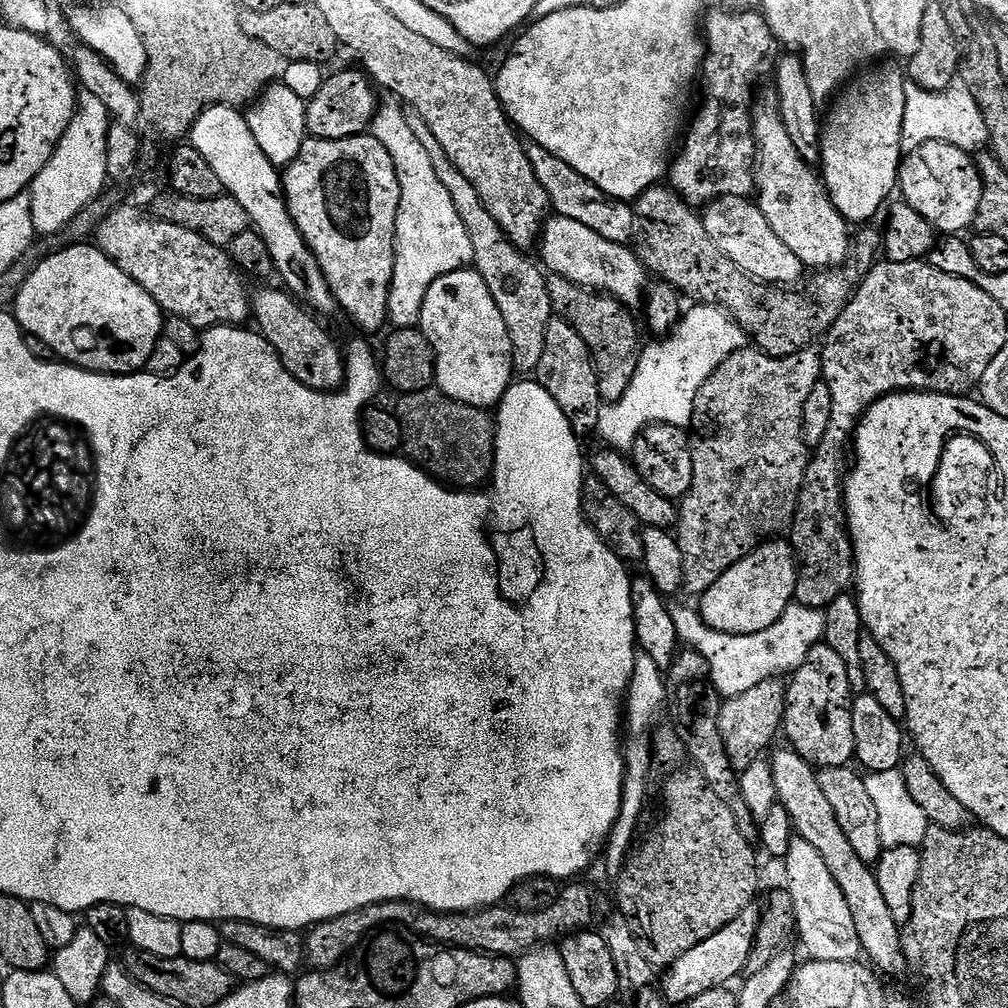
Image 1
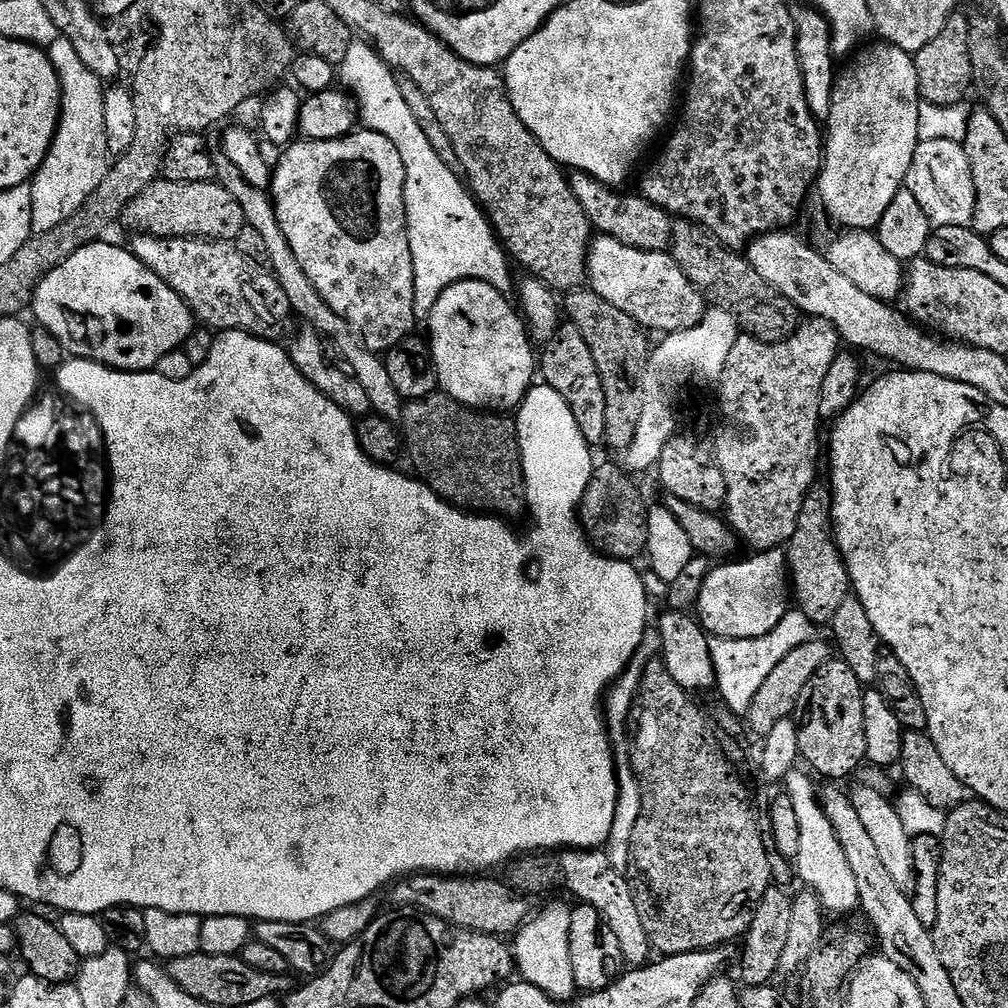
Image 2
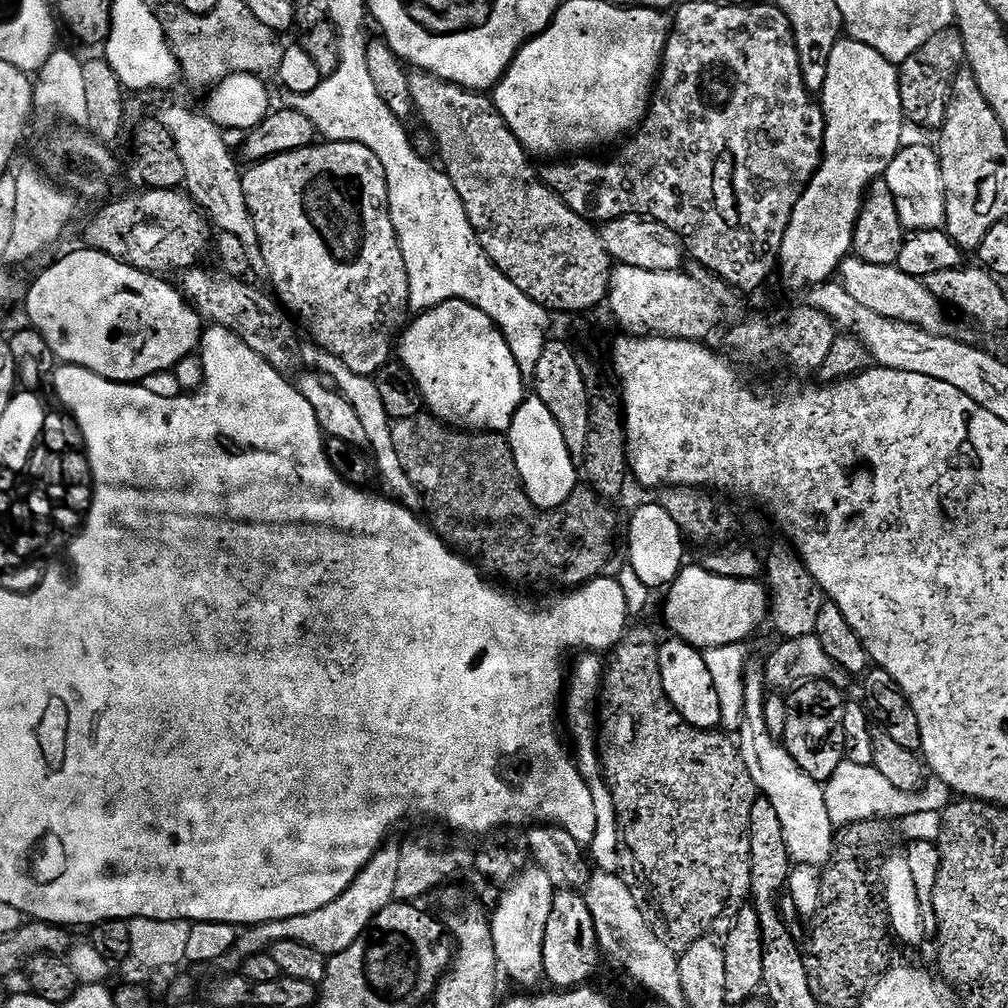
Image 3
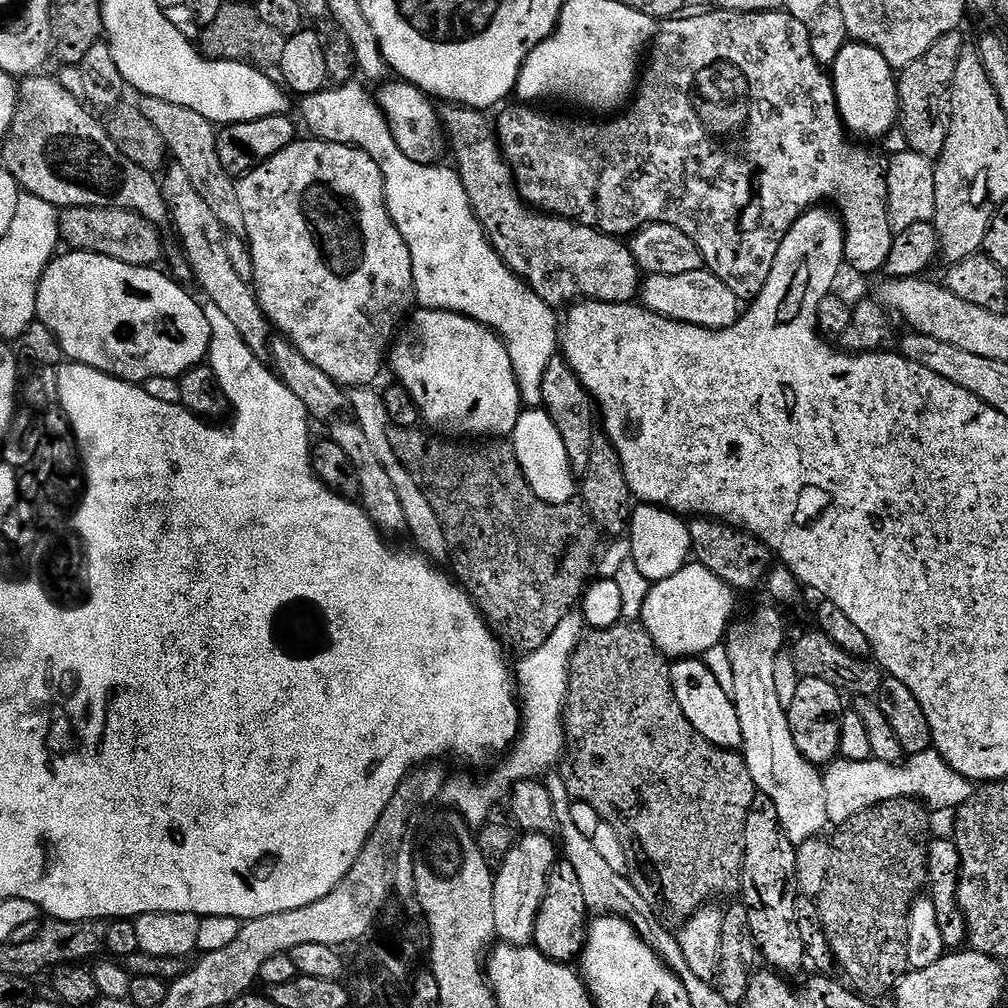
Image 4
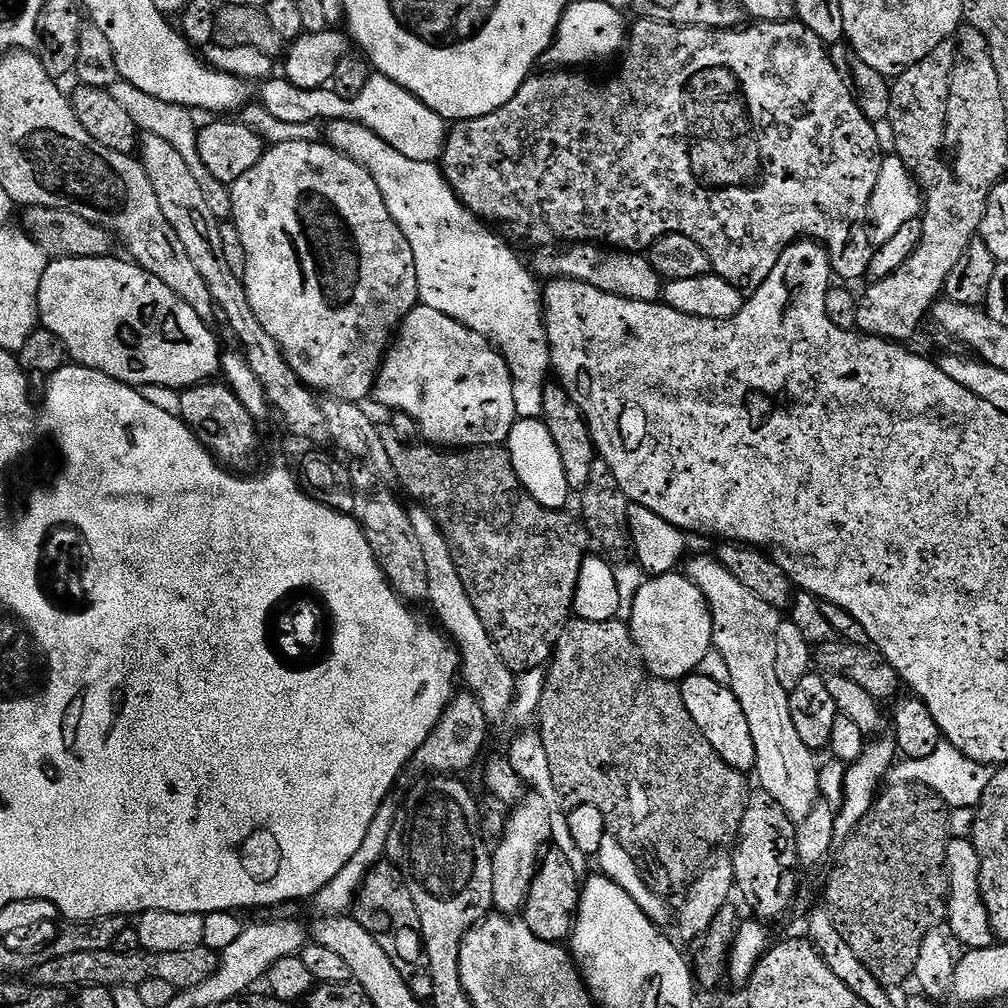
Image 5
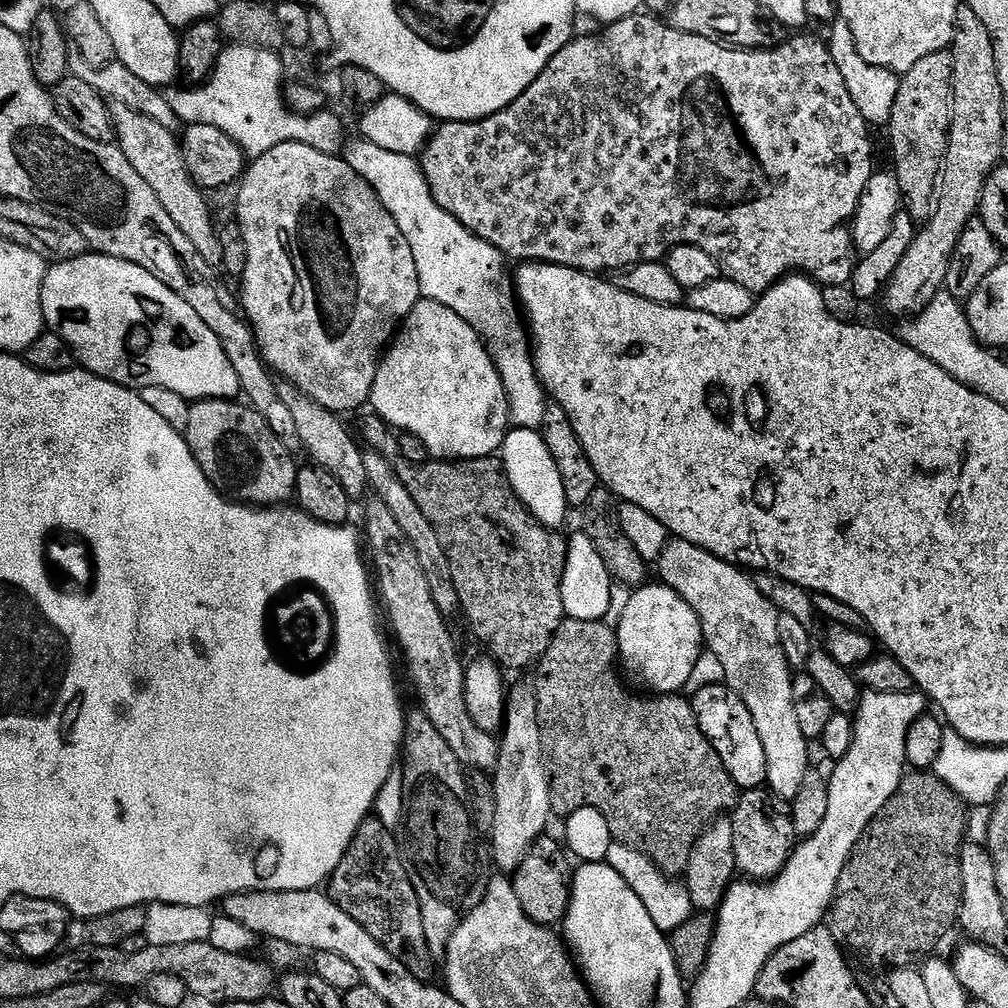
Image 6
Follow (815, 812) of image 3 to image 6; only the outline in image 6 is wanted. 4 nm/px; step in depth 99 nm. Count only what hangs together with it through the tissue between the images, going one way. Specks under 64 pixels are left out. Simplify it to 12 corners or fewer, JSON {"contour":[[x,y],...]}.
{"contour":[[669,539],[663,584],[746,702],[767,787],[810,771],[780,613],[743,567]]}

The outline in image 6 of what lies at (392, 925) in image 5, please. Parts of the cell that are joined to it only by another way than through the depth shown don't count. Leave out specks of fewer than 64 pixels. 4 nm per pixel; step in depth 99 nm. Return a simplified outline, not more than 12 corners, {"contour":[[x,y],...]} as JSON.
{"contour":[[362,821],[332,901],[420,980],[438,968],[395,831]]}

